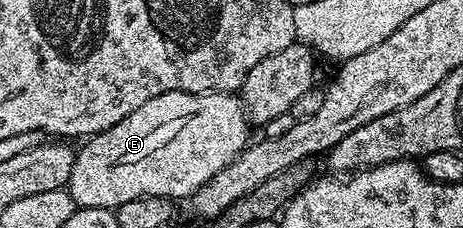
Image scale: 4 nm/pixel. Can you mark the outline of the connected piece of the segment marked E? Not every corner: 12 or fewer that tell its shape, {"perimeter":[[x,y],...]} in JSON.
{"perimeter":[[168,91],[74,154],[75,206],[189,199],[246,150],[234,93]]}

